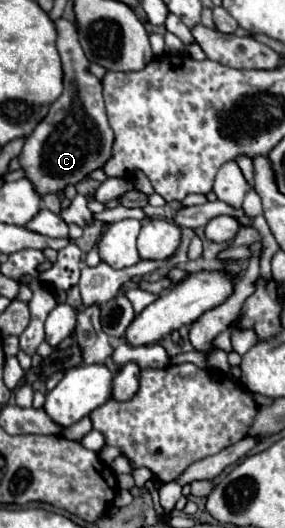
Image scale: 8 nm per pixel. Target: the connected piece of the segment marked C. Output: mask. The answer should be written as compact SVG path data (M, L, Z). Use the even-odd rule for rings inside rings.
M57 19L55 29L57 51L63 63L63 93L51 105L47 117L33 129L19 155L21 167L27 171L27 179L35 185L41 197L87 179L93 169L103 167L103 163L111 157L113 145L113 131L105 115L101 81L89 71L89 59L77 41L77 29L73 21L67 19Z

